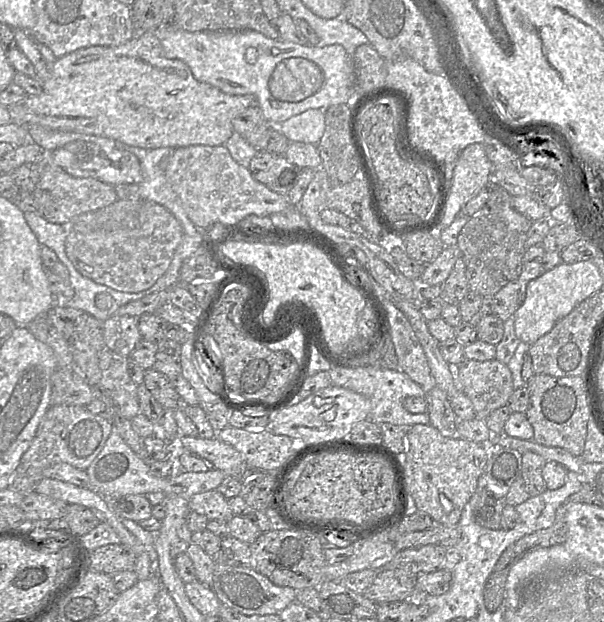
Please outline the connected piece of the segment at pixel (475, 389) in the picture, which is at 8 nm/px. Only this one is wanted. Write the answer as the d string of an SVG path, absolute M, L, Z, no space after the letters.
M496 359L488 361L466 360L456 367L457 386L473 404L476 418L485 419L492 411L506 406L515 390L508 366Z

